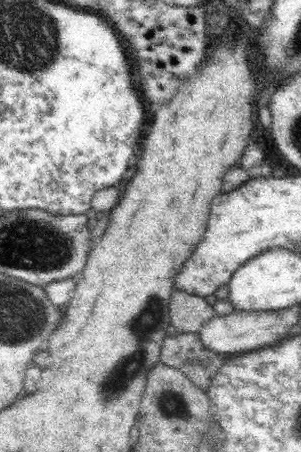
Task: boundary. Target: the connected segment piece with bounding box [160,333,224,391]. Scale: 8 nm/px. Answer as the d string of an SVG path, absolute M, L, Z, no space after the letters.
M196 333L166 336L162 340L160 355L162 363L180 370L203 391L208 390L208 382L224 365L223 356L206 349Z

